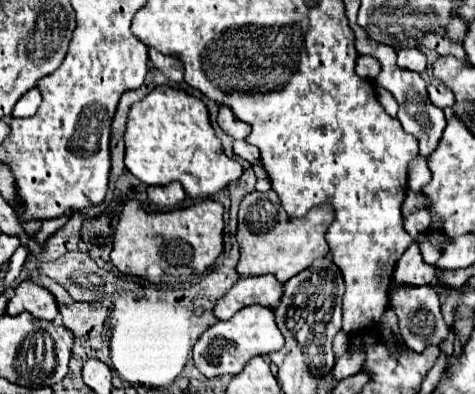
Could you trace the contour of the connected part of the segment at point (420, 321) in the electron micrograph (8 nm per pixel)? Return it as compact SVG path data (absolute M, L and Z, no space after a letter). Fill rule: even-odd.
M430 285L418 287L418 289L402 289L396 287L392 291L392 309L398 315L400 323L400 337L404 345L408 345L412 351L422 353L430 345L442 345L448 337L450 327L444 323L444 317L440 313L440 303L438 303L438 291L432 289Z

